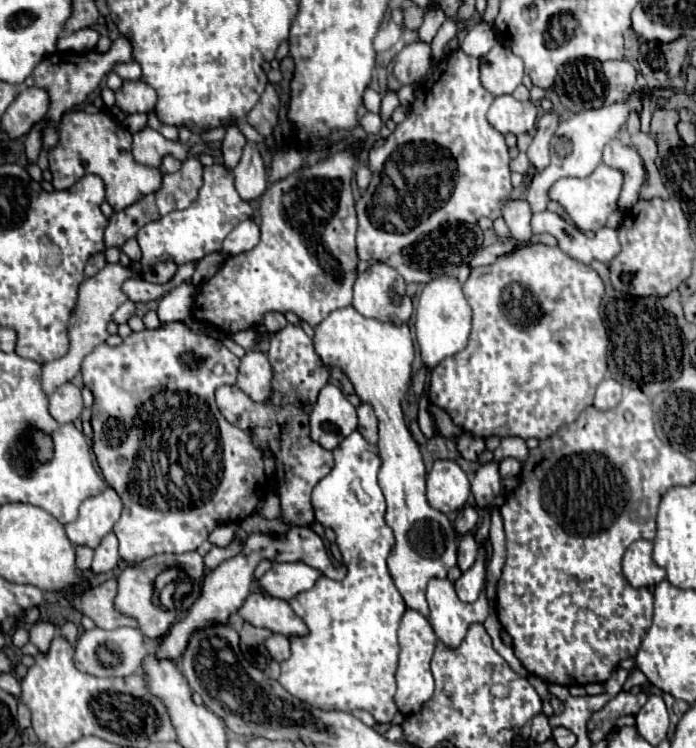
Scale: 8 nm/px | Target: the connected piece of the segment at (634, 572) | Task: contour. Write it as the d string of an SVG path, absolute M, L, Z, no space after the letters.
M639 539L629 545L623 555L623 575L633 587L653 589L661 579L665 579L665 569L659 567L653 557L653 543L647 539Z

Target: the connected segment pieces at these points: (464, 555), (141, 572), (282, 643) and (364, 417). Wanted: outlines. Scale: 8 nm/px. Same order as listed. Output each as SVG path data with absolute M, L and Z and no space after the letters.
M471 533L463 535L459 541L459 549L457 549L457 557L459 557L459 567L461 571L467 571L475 559L477 559L477 541Z
M193 551L193 553L183 553L183 555L155 555L149 557L147 561L139 563L139 565L129 565L121 575L119 575L119 589L117 589L117 597L115 597L115 609L127 617L137 619L137 625L141 629L141 633L149 639L161 639L169 633L171 625L177 621L177 611L165 611L161 605L155 605L155 577L157 573L161 573L163 569L181 569L191 581L197 583L197 591L205 573L205 565L203 565L203 557Z
M273 633L273 635L269 635L269 639L265 639L265 647L267 647L267 651L269 651L269 655L275 659L275 661L285 661L289 655L291 655L291 651L289 651L289 639L285 637L285 635L277 635L277 633Z
M361 403L361 407L357 407L357 415L359 415L359 427L357 431L373 445L377 445L379 435L377 435L377 417L373 413L373 407L367 403Z

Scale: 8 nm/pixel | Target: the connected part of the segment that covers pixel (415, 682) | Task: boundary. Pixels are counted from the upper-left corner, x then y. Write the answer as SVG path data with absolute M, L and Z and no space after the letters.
M405 611L403 619L401 619L401 627L399 627L399 669L397 669L397 693L395 693L395 703L399 707L401 713L411 715L417 713L421 709L421 705L433 695L433 675L429 669L429 661L435 649L437 637L435 631L429 623L427 617L423 617L419 611Z

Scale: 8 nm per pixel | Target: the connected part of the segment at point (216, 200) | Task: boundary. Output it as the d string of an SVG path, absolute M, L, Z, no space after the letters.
M207 165L203 167L203 185L199 189L197 199L181 211L171 211L169 215L161 217L159 221L147 223L137 233L137 241L141 245L141 265L151 267L157 261L173 261L177 265L189 263L189 261L201 261L205 255L213 251L221 251L223 239L241 223L243 219L249 219L253 215L253 209L247 201L239 197L233 185L233 175L221 165Z

